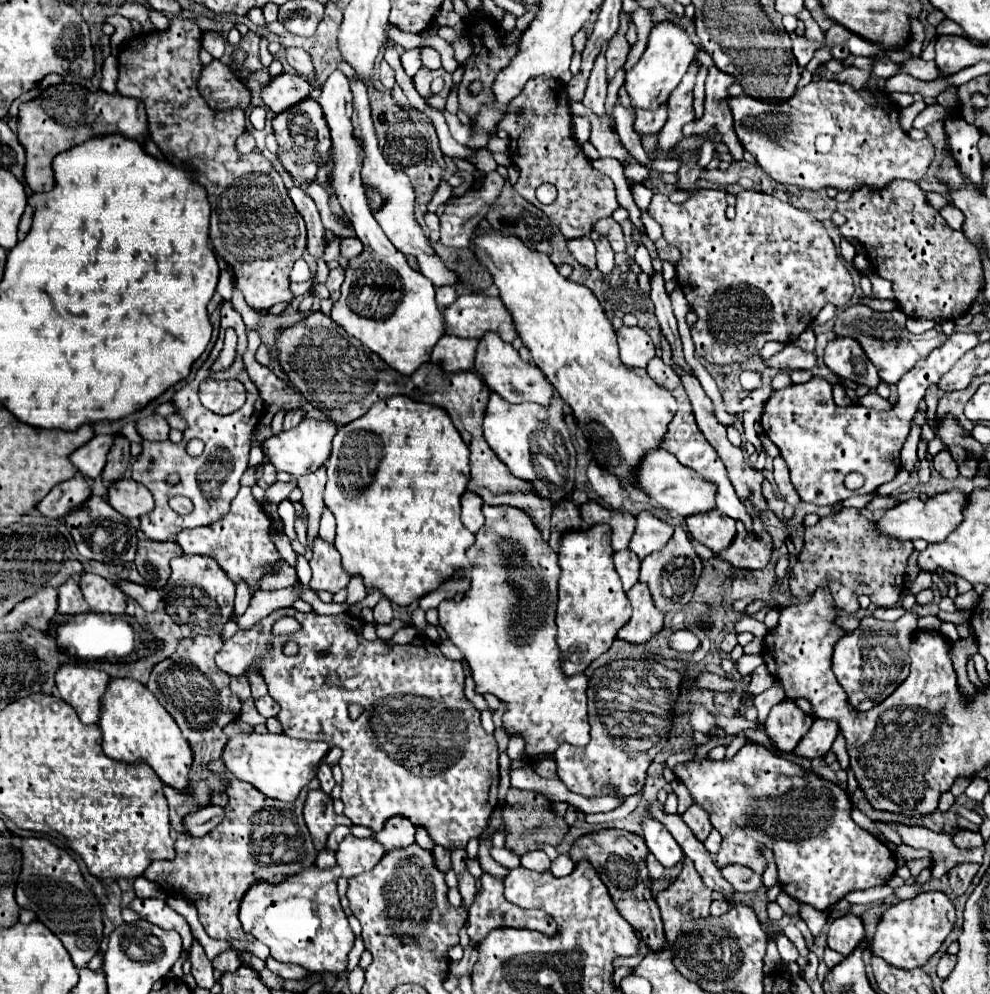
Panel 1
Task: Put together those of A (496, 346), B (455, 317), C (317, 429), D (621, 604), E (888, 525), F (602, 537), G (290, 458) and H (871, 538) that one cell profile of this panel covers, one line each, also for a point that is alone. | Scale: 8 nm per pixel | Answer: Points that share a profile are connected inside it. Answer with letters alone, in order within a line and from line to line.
A
B
C G
D F
E
H

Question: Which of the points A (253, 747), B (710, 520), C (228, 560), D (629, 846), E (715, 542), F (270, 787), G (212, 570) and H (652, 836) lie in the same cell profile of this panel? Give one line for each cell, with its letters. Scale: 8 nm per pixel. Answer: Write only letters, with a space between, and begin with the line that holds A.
A F
B E
C
D
G
H

